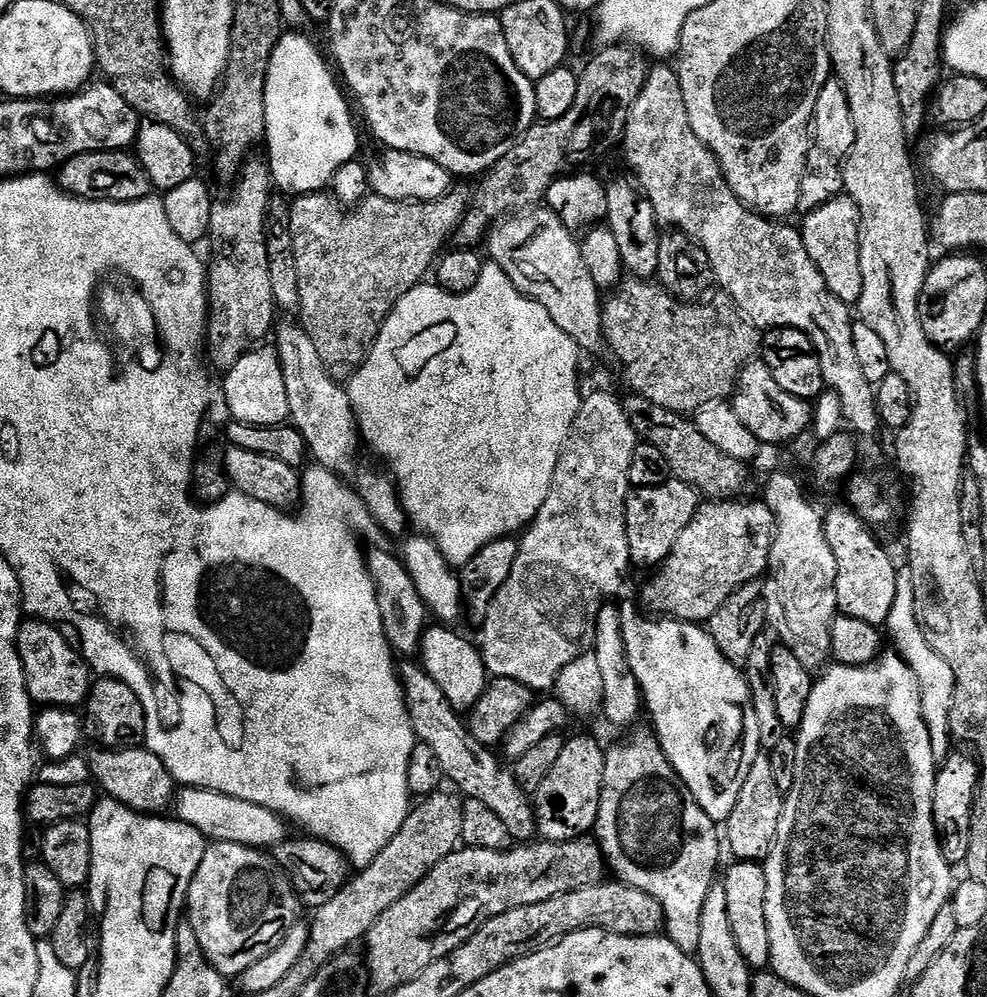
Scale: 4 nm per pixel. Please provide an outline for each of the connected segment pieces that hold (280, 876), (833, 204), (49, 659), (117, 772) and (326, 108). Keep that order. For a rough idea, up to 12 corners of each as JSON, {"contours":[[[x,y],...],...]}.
{"contours":[[[209,843],[186,918],[239,978],[298,923],[275,855]],[[841,194],[803,217],[830,294],[862,294],[860,211]],[[25,619],[16,649],[37,705],[76,710],[94,673],[55,623]],[[96,748],[91,777],[109,798],[145,814],[173,803],[157,755]],[[281,35],[266,159],[284,194],[357,159],[349,97],[319,46]]]}

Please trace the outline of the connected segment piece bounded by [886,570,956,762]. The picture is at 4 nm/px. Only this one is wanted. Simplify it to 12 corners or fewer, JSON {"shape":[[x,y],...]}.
{"shape":[[897,571],[886,632],[914,670],[934,758],[954,741],[952,664],[934,650],[914,606],[914,582]]}

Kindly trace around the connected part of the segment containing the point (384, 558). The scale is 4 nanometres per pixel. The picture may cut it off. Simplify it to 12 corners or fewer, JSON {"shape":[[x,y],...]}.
{"shape":[[367,549],[382,624],[404,658],[430,613],[399,555]]}

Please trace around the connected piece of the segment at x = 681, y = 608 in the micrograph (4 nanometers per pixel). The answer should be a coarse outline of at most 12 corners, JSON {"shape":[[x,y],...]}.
{"shape":[[701,503],[643,607],[706,622],[768,570],[776,516]]}

